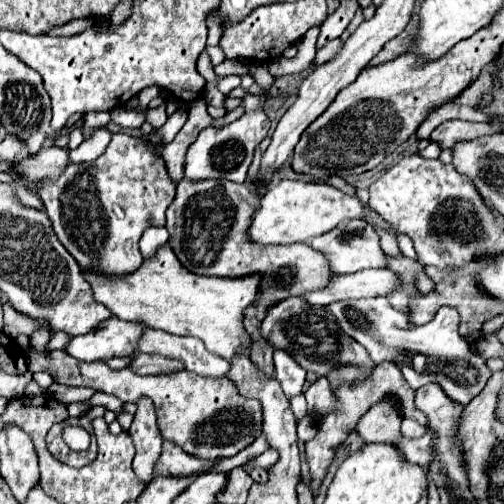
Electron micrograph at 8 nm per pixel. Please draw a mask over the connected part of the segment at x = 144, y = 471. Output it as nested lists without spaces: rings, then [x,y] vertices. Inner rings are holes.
[[[141,397],[137,401],[137,413],[135,419],[127,431],[135,443],[135,461],[133,461],[133,471],[141,477],[141,481],[149,481],[157,463],[157,457],[161,455],[161,445],[163,437],[161,431],[157,429],[157,417],[155,417],[155,407],[149,397]]]

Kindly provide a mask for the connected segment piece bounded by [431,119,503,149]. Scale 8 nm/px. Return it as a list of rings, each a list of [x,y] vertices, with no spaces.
[[[445,121],[433,131],[433,141],[439,141],[443,149],[457,145],[457,141],[471,141],[473,137],[479,135],[491,135],[503,131],[501,125],[487,125],[487,123],[471,123],[471,121]]]

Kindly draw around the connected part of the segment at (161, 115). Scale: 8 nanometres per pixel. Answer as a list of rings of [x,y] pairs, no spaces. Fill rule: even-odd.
[[[147,107],[147,109],[139,109],[139,111],[145,117],[145,121],[151,123],[153,127],[161,127],[167,121],[165,107]]]

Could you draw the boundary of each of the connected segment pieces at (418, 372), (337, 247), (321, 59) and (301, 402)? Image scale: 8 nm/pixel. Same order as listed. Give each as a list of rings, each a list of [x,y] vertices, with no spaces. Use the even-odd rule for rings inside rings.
[[[387,297],[381,299],[353,299],[353,301],[337,301],[331,303],[329,309],[337,317],[341,329],[359,341],[369,357],[375,363],[393,361],[407,383],[413,389],[419,389],[427,383],[439,383],[443,391],[453,397],[453,401],[467,405],[481,389],[485,387],[487,379],[491,377],[491,369],[487,367],[485,359],[479,357],[475,351],[469,349],[469,343],[459,337],[459,313],[453,307],[441,307],[433,321],[427,325],[413,325],[409,321],[407,311],[397,311],[391,307]],[[353,307],[359,313],[347,313],[347,309]],[[423,355],[423,367],[415,367],[415,357]]]
[[[353,219],[349,221],[345,227],[343,223],[337,225],[337,229],[321,235],[321,237],[315,237],[311,241],[311,245],[325,253],[325,257],[329,259],[329,265],[331,265],[331,271],[335,275],[343,275],[343,273],[357,273],[361,269],[371,269],[371,267],[387,267],[387,253],[381,249],[381,243],[379,243],[379,235],[375,231],[373,225],[369,225],[367,221],[361,221],[361,219]]]
[[[333,39],[333,41],[329,41],[329,43],[317,53],[317,57],[314,58],[312,64],[320,65],[320,63],[325,63],[333,53],[337,53],[337,49],[341,49],[341,45],[343,45],[343,39]]]
[[[303,395],[291,399],[291,411],[295,413],[295,419],[303,419],[303,417],[305,417],[305,413],[307,413],[307,403],[305,403],[305,397],[303,397]]]

